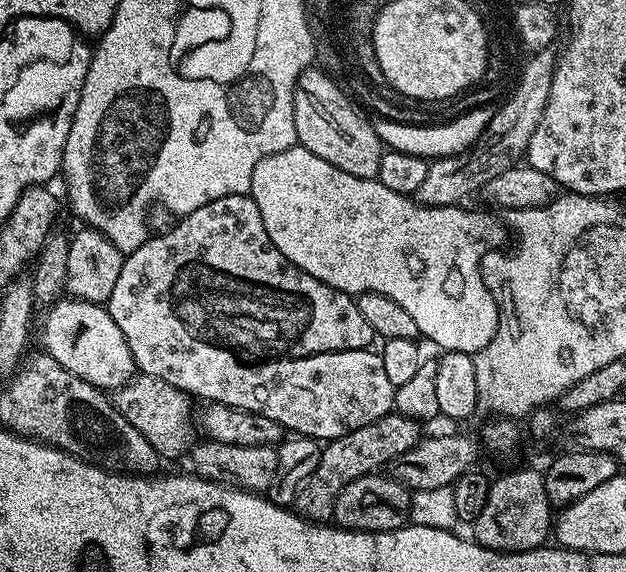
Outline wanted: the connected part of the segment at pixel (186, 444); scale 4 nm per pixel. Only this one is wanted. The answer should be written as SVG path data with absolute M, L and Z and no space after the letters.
M140 373L127 381L121 389L115 390L114 404L116 409L154 447L161 458L180 457L189 452L193 444L192 425L194 429L193 398L183 393L178 387L166 383L166 379L158 379L149 373Z

